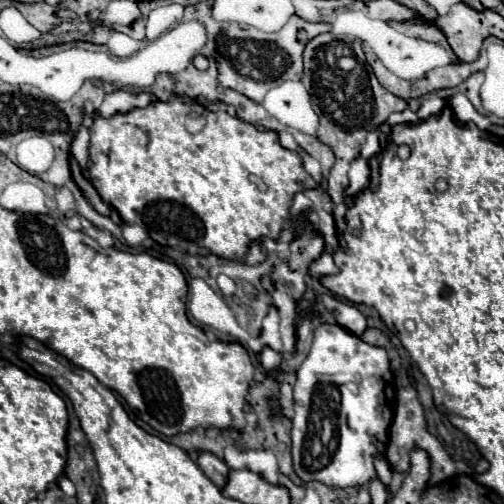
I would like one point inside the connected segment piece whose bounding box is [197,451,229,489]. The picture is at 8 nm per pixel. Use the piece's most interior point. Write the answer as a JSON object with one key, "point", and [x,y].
{"point":[215,468]}

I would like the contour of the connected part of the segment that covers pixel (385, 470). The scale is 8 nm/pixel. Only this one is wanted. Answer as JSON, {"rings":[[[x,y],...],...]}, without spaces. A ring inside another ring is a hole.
{"rings":[[[375,455],[375,469],[377,469],[379,479],[381,479],[385,485],[389,485],[389,481],[391,481],[391,467],[389,467],[389,463],[385,461],[383,455]]]}

